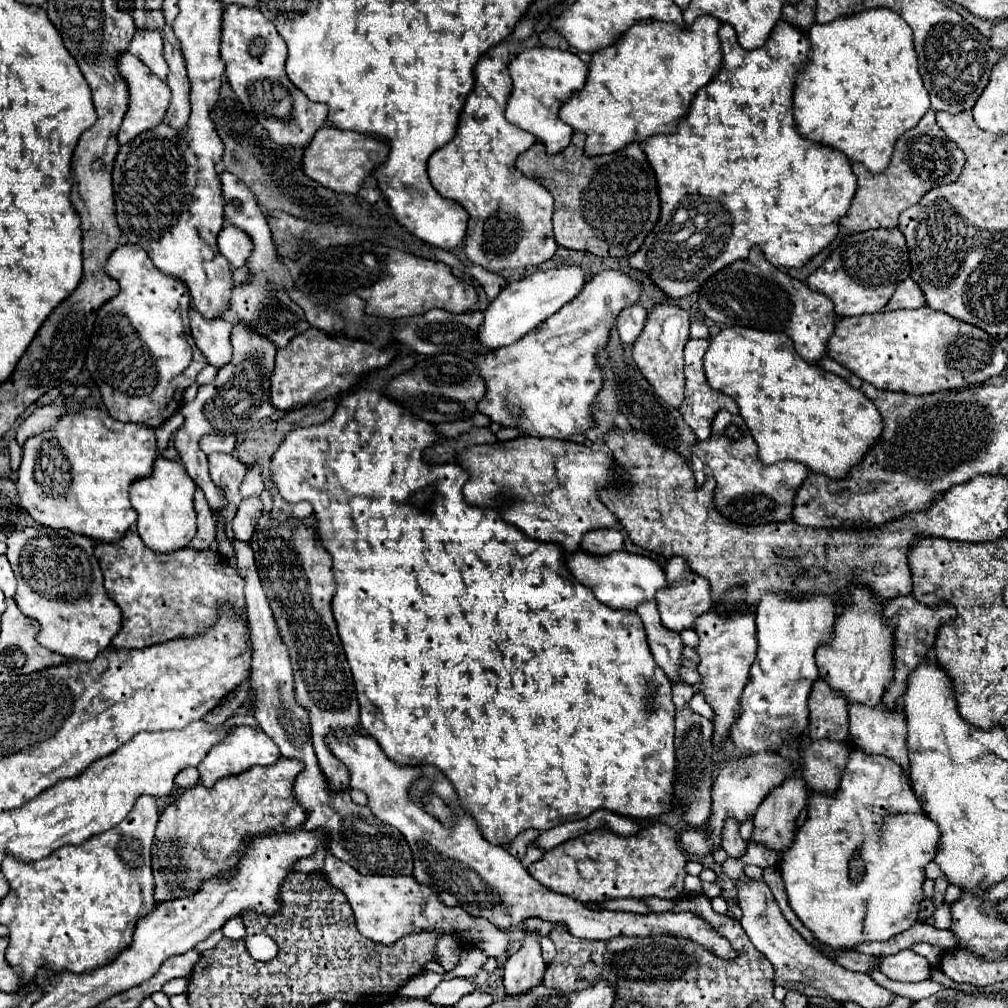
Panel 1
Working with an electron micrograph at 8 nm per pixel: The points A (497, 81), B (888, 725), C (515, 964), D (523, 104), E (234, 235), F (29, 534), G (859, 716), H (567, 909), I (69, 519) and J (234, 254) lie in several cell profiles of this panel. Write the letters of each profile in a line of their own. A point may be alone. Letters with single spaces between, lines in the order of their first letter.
A
B G
C
D
E J
F
H
I

